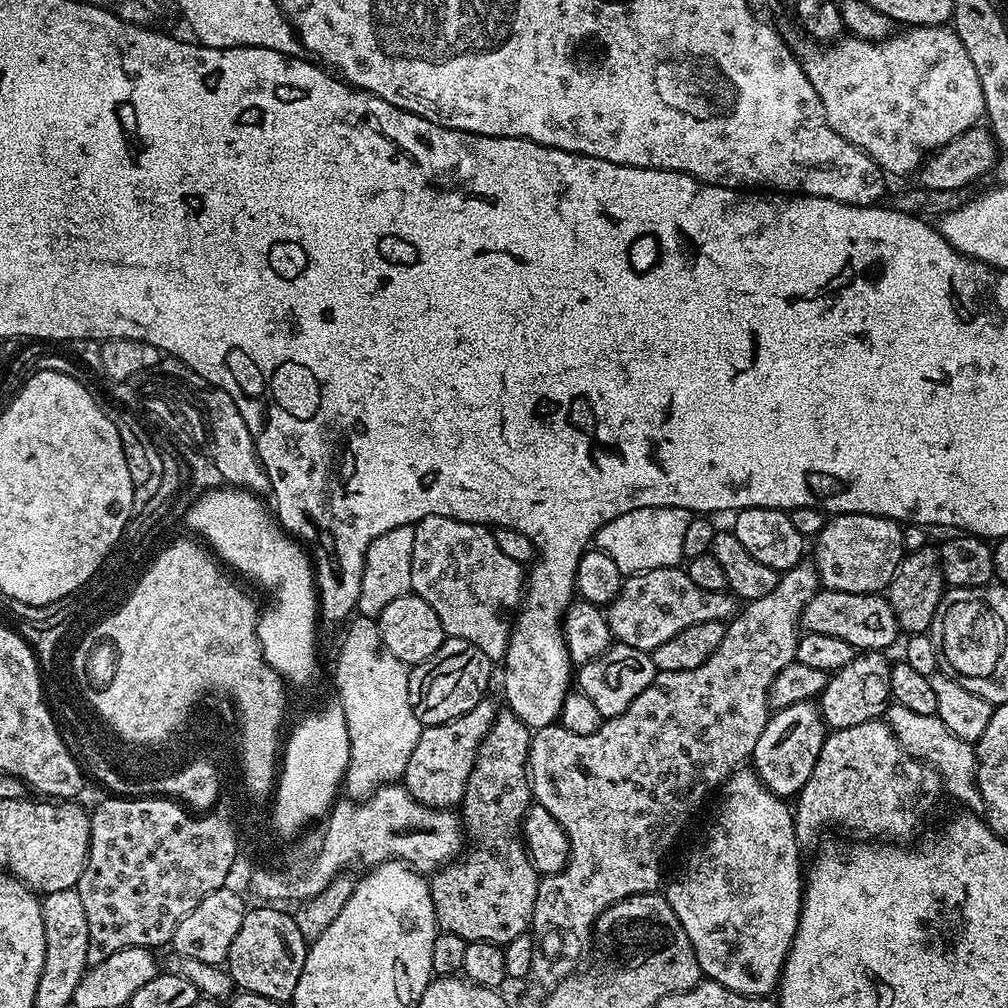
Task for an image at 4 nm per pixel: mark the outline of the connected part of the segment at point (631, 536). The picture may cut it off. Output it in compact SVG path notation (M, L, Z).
M685 508L630 510L630 514L622 514L622 518L614 518L614 522L603 524L596 531L594 544L599 551L614 558L618 570L623 572L625 577L659 568L675 568L685 559L682 541L689 519L690 514Z

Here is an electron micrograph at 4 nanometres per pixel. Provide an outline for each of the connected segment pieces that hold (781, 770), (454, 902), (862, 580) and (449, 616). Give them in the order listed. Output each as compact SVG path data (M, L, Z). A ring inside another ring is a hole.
M813 701L794 702L794 706L773 711L768 717L766 726L758 737L758 746L754 746L750 757L751 767L769 791L781 798L795 797L806 786L810 774L814 774L814 762L818 762L818 754L824 745L826 725L820 716L820 709Z
M507 710L497 711L496 721L486 734L466 782L462 801L462 820L466 825L471 844L464 855L444 865L431 877L432 901L436 911L439 931L458 934L466 941L490 942L501 946L529 931L528 923L537 915L536 899L542 876L524 847L522 825L524 816L532 807L532 785L528 779L528 755L532 745L533 729L528 728L517 716Z
M857 512L836 514L825 523L820 535L815 537L816 557L814 563L816 572L820 575L820 583L824 588L838 590L839 592L853 592L862 594L871 592L880 594L887 589L894 578L894 570L898 570L906 551L903 546L903 527L895 520L887 520L881 516L867 516Z
M427 516L414 525L414 554L410 562L412 592L422 597L432 607L434 614L438 614L438 622L442 622L445 637L462 638L474 642L474 646L478 646L478 650L482 650L482 654L486 654L494 662L503 661L504 651L508 648L508 633L510 631L510 612L508 616L508 608L513 607L512 609L515 609L521 603L526 591L526 575L524 576L524 572L525 569L518 562L514 562L514 558L506 558L506 554L502 554L502 550L498 550L498 542L491 527L482 524L471 524L465 520L455 520L445 516Z

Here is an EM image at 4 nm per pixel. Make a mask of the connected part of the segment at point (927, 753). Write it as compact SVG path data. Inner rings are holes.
M895 702L887 705L886 723L901 746L914 759L940 773L946 781L947 795L949 792L958 803L965 804L968 807L965 809L984 808L984 800L980 797L980 789L976 786L976 749L973 744L958 738L958 734L950 734L950 730L946 730L946 722L942 722L935 715L917 714L914 710Z

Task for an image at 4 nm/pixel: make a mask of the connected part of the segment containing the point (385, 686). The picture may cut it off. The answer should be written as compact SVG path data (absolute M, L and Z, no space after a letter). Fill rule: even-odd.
M357 615L347 621L346 627L340 640L340 653L336 656L338 702L346 712L351 746L342 788L351 799L359 802L403 777L406 762L410 762L410 754L414 746L418 746L422 725L412 712L409 665L394 658L386 648L379 623L371 616Z

